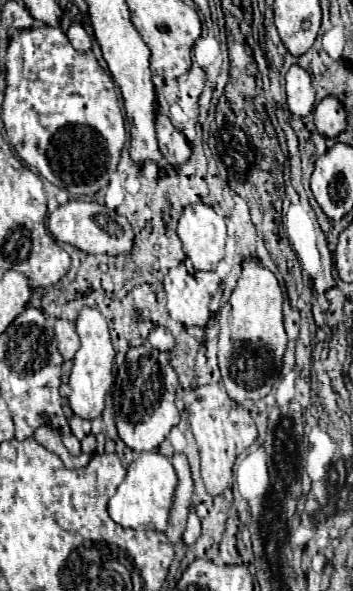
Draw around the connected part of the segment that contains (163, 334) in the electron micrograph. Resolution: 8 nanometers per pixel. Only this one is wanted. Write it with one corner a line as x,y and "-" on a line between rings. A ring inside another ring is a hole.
155,328
151,334
149,334
149,342
153,348
157,350
171,350
175,346
175,340
173,340
173,334
167,330
167,328

